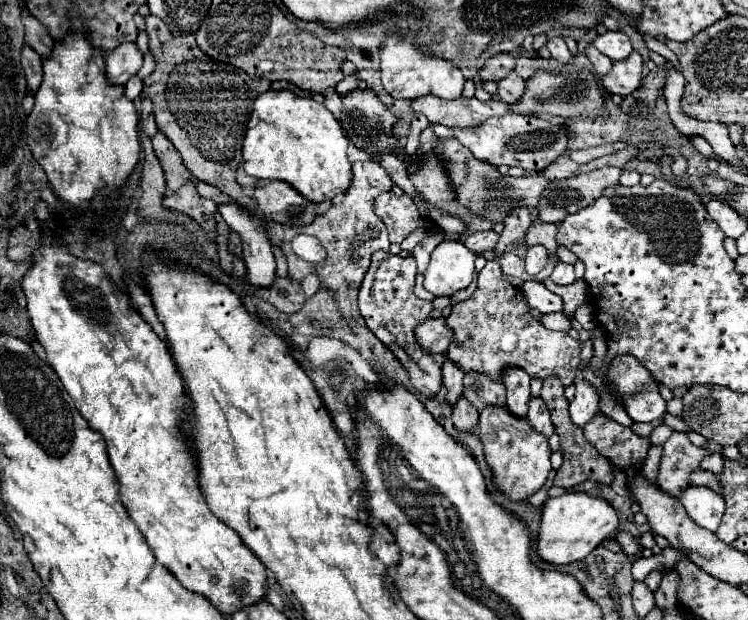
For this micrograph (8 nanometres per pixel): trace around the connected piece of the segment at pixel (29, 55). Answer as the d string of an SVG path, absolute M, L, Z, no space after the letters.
M27 43L23 45L25 49L21 49L21 65L23 65L23 71L27 75L27 89L29 91L35 91L41 83L41 59L39 55L33 51L33 47L27 47Z

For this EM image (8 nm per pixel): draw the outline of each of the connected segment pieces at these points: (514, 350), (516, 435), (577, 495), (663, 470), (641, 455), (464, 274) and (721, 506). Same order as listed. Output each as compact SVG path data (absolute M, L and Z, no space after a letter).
M489 259L479 271L475 293L465 301L455 303L451 315L447 317L449 327L455 331L447 357L461 363L461 369L465 371L481 371L493 375L493 379L501 379L501 371L515 365L523 367L531 377L545 379L549 375L557 375L565 387L571 385L581 343L563 331L545 329L543 323L529 313L529 309L531 307L521 295L521 289L503 279L499 259Z
M489 405L479 413L479 437L485 447L485 459L493 467L497 487L511 499L527 499L543 487L551 471L551 447L543 433L533 431L527 417L511 415L507 405Z
M585 491L565 493L561 497L549 497L543 505L537 553L543 561L563 565L587 557L605 539L613 539L619 533L619 517L607 499L593 497Z
M685 433L671 435L669 443L663 445L657 485L667 493L677 495L677 491L689 483L689 475L699 469L705 455L707 451L695 447Z
M601 413L591 419L583 431L597 451L601 451L601 455L611 459L613 465L621 469L639 467L639 461L647 457L649 439L635 435L629 427L623 427Z
M443 241L433 249L431 263L425 271L425 283L423 285L433 295L453 295L455 291L465 289L473 281L473 275L475 275L473 263L475 263L475 255L473 255L473 251L469 251L465 247L465 243L461 243L461 241Z
M687 485L681 495L679 501L683 503L687 515L701 525L703 529L709 531L717 531L721 517L725 513L725 499L711 491L709 487L697 487L697 485Z

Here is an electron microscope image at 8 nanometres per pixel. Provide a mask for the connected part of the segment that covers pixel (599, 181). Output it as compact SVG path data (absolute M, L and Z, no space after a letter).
M605 167L549 183L541 197L541 207L537 207L537 219L545 223L561 223L565 215L591 205L607 187L617 185L621 173L623 171L617 167Z

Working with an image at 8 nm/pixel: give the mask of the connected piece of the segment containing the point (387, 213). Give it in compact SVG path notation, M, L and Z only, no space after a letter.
M391 191L381 195L375 203L377 215L383 219L389 231L389 241L391 243L401 243L415 227L431 227L429 219L421 219L417 213L415 203L411 201L409 195L395 197Z

